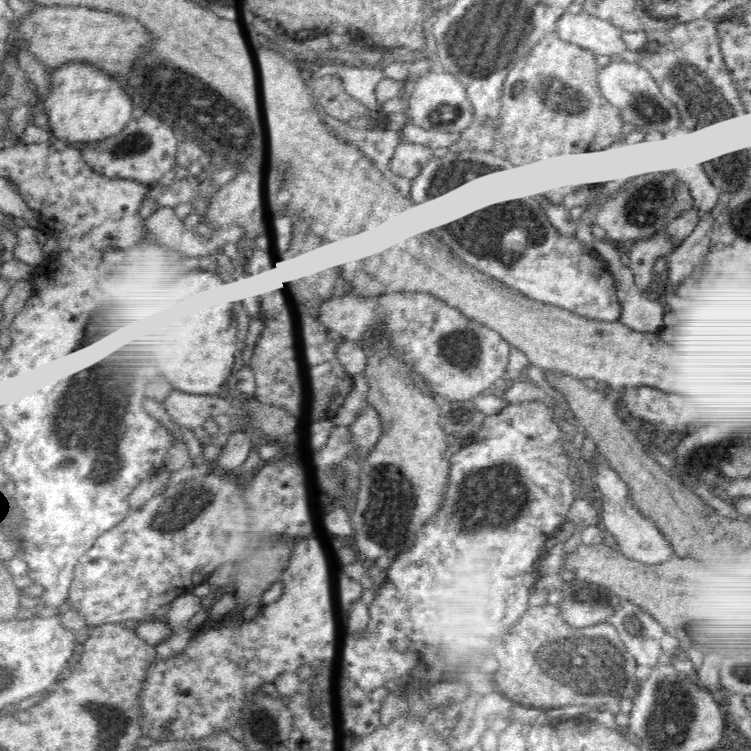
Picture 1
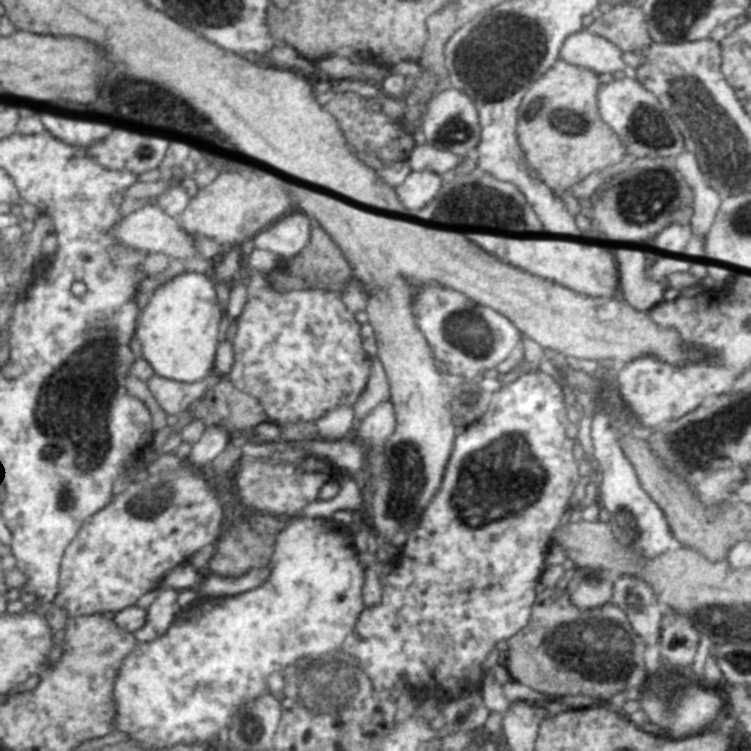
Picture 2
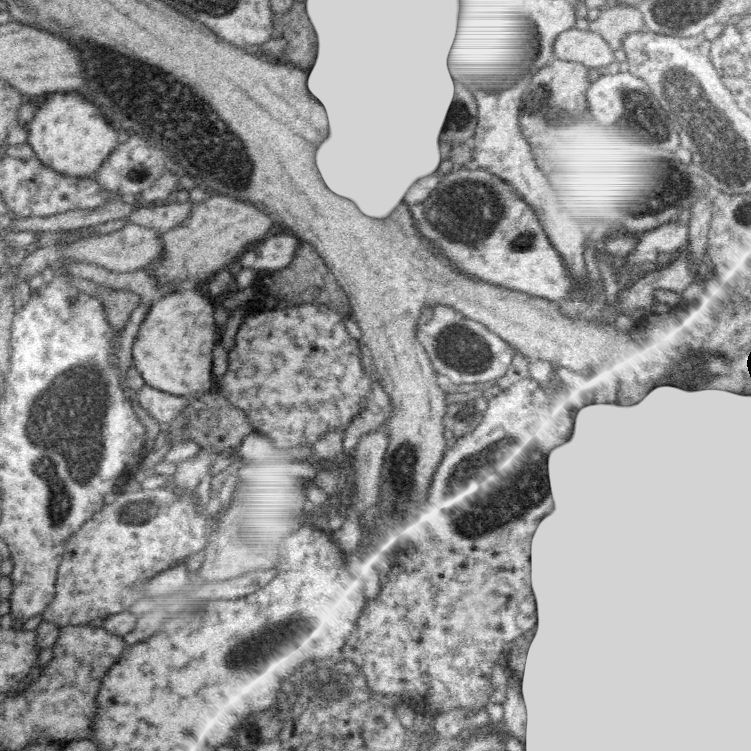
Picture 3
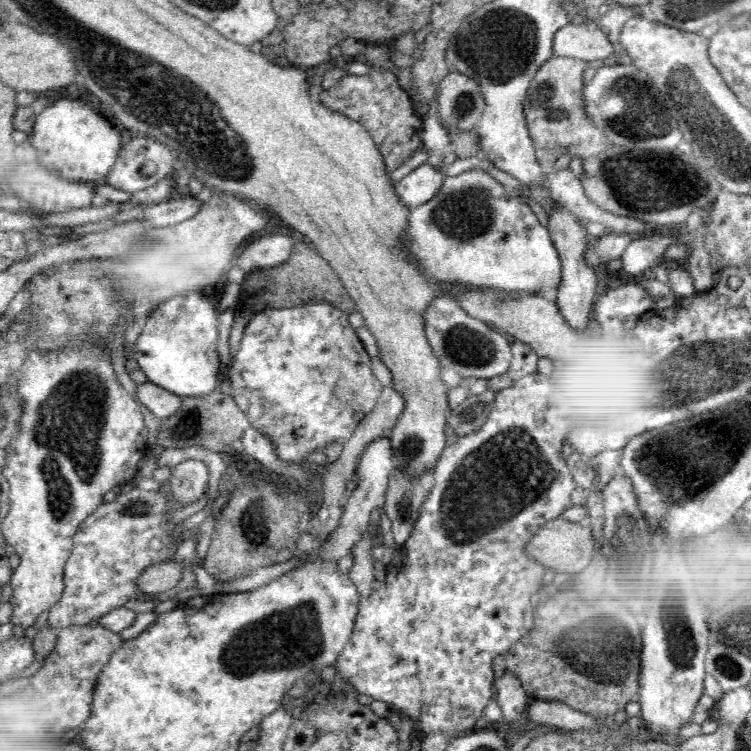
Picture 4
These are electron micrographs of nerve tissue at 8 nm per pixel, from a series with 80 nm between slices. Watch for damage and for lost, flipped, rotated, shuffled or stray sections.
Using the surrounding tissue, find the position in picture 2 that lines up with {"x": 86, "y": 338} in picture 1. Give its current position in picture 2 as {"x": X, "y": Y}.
{"x": 81, "y": 339}

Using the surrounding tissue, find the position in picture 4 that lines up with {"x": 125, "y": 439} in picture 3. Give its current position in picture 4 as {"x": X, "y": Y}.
{"x": 129, "y": 435}

